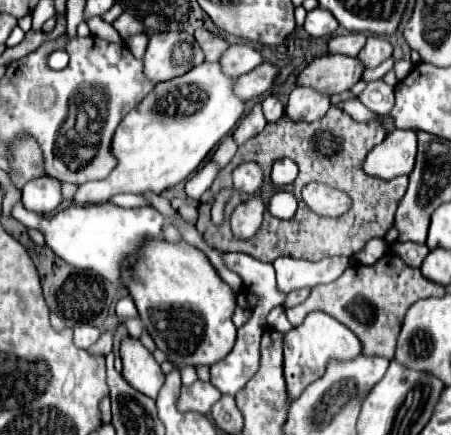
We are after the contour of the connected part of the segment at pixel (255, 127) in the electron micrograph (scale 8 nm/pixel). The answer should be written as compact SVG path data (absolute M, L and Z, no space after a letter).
M254 105L254 109L240 121L240 125L236 127L234 131L234 141L238 145L246 143L248 139L256 137L262 129L266 127L266 117L262 115L262 107L260 105Z

